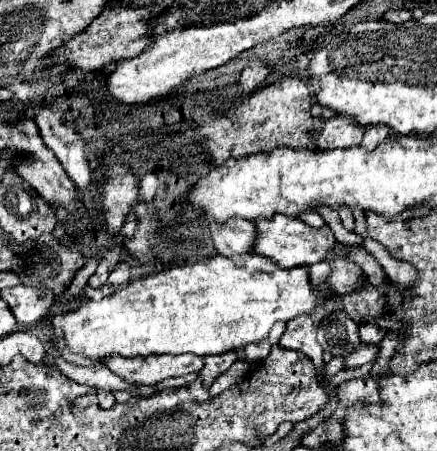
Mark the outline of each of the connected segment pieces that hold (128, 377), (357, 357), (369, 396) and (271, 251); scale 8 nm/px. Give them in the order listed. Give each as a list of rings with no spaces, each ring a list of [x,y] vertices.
[[[186,353],[182,355],[149,355],[147,357],[111,357],[109,371],[119,375],[131,385],[153,385],[167,377],[197,373],[203,369],[203,357]]]
[[[361,343],[355,353],[351,353],[351,357],[345,357],[347,365],[345,367],[359,367],[359,365],[365,365],[369,363],[373,357],[379,355],[379,345],[367,345],[367,343]]]
[[[363,377],[363,379],[353,379],[347,381],[339,387],[339,401],[343,407],[353,405],[357,399],[363,401],[375,401],[375,385],[377,379],[375,377]]]
[[[277,214],[271,221],[255,221],[255,225],[259,227],[259,245],[255,245],[255,253],[265,255],[265,257],[269,257],[285,267],[319,263],[335,247],[335,237],[333,237],[329,227],[317,229],[298,218]]]

